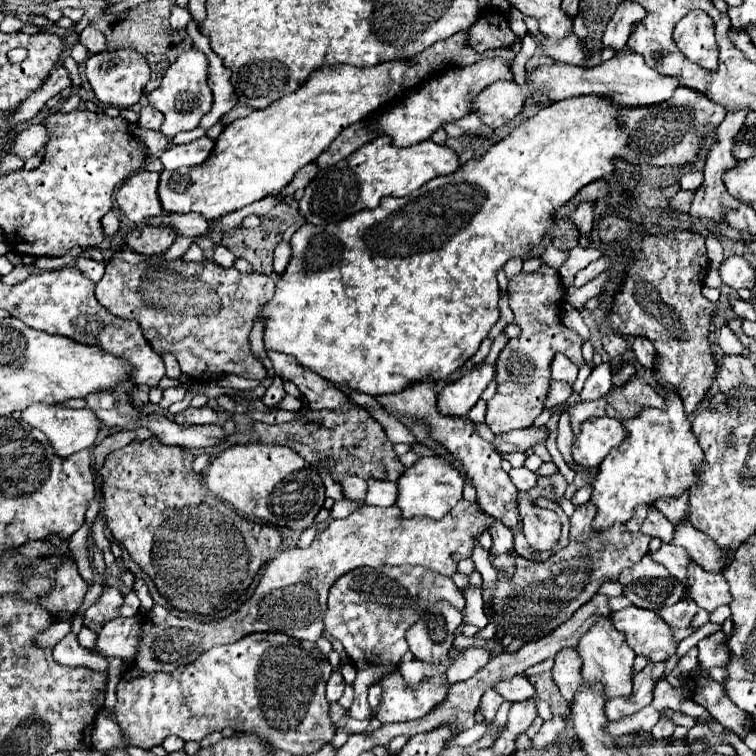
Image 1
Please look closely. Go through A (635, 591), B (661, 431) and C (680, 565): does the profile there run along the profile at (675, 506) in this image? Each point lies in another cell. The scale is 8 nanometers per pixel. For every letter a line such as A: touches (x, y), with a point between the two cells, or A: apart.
A: apart
B: touches (670, 496)
C: apart

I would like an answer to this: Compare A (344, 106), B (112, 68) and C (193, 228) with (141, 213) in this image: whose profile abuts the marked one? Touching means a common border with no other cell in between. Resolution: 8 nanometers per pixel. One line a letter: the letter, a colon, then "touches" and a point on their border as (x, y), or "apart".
A: touches (159, 195)
B: apart
C: touches (155, 217)

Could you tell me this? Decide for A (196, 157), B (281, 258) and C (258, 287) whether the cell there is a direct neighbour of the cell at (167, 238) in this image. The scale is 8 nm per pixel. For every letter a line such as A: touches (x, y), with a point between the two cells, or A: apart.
A: apart
B: apart
C: touches (142, 253)

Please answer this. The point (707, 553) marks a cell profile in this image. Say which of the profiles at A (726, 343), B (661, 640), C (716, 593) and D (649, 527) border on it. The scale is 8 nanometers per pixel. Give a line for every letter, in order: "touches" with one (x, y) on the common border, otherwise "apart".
A: apart
B: apart
C: touches (703, 567)
D: touches (672, 533)

